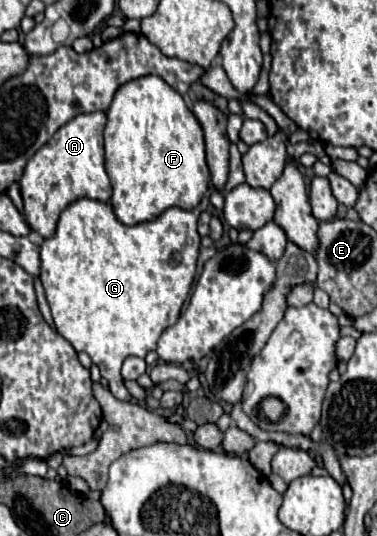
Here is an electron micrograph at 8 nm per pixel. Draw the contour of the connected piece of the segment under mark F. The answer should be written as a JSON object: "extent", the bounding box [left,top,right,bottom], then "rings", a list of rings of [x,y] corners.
{"extent":[104,75,210,225],"rings":[[[146,75],[128,81],[116,91],[112,105],[106,111],[106,119],[104,164],[114,189],[110,203],[120,223],[136,225],[156,219],[168,207],[194,209],[200,203],[210,183],[210,171],[204,159],[204,133],[198,119],[186,107],[182,95],[176,89],[172,89],[158,75]]]}

